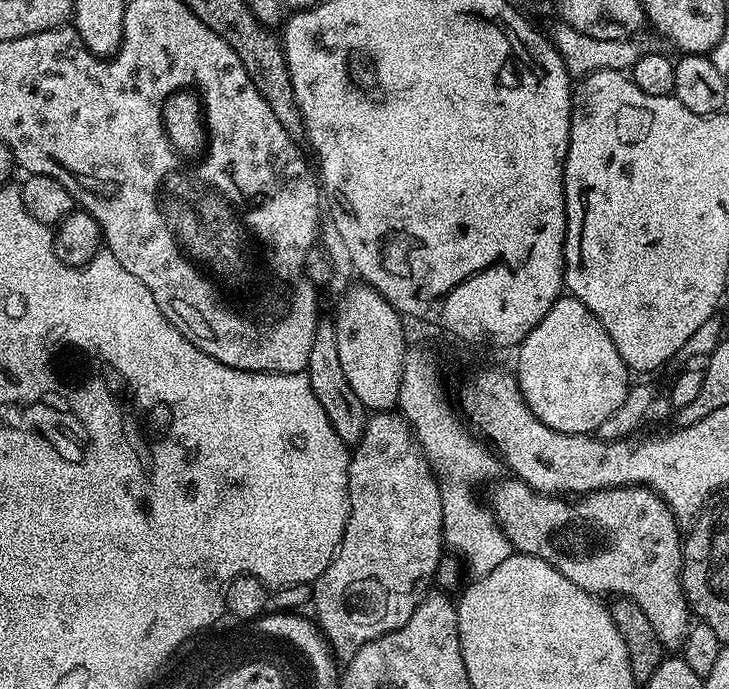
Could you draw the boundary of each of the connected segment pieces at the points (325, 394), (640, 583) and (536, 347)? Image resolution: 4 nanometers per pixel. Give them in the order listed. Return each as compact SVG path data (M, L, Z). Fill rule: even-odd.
M321 319L316 326L316 333L310 342L310 358L306 375L310 386L314 390L314 398L322 402L322 410L326 410L326 418L330 418L330 426L338 438L349 446L355 446L362 438L364 428L368 425L369 413L364 404L358 402L358 394L346 382L346 374L342 370L342 362L338 358L338 338L336 337L336 325L331 319Z
M507 478L492 492L492 502L490 509L500 524L501 530L505 532L506 538L511 542L513 549L519 555L533 556L534 558L542 558L546 562L550 562L550 566L554 566L566 578L570 578L570 582L574 582L574 586L578 586L582 590L592 593L597 598L623 598L638 602L638 606L642 606L646 618L650 618L650 622L654 626L654 634L658 634L658 638L663 642L665 649L679 649L688 637L690 627L690 609L688 607L688 599L684 596L684 583L680 580L680 569L684 567L684 549L682 547L682 531L681 525L678 523L676 515L668 509L668 504L660 497L657 492L651 492L649 488L643 486L629 486L627 488L604 488L600 492L589 492L581 495L571 504L571 499L561 498L556 494L545 494L543 492L535 492L526 482L515 478Z
M571 294L561 295L554 302L552 309L526 334L524 341L518 345L516 356L516 368L514 375L524 395L524 400L530 406L530 410L546 426L550 426L559 432L565 432L571 436L582 436L595 433L618 410L618 406L624 404L624 399L630 387L630 370L622 362L622 354L618 354L618 346L610 342L610 334L594 318L582 302L578 302Z

